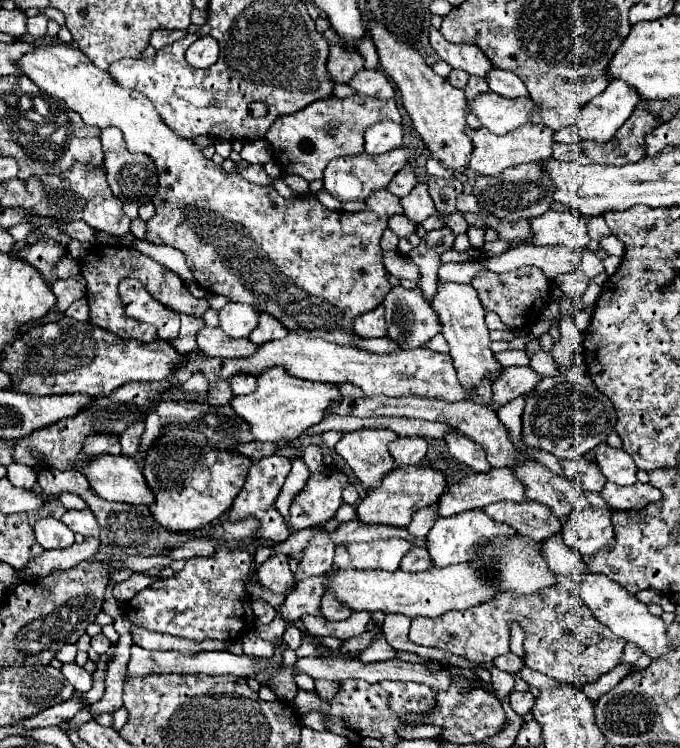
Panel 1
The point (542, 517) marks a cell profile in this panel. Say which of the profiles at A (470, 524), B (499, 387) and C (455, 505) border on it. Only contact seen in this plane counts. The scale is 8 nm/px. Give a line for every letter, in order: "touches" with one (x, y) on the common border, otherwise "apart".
A: touches (499, 522)
B: apart
C: touches (505, 500)

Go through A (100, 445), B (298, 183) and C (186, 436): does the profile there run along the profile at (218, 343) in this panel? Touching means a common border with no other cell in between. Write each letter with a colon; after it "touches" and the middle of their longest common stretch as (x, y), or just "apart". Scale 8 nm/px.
A: apart
B: apart
C: apart

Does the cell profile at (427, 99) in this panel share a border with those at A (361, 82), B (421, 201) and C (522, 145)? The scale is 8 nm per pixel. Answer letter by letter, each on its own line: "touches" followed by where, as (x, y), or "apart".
A: touches (386, 75)
B: apart
C: touches (472, 146)

